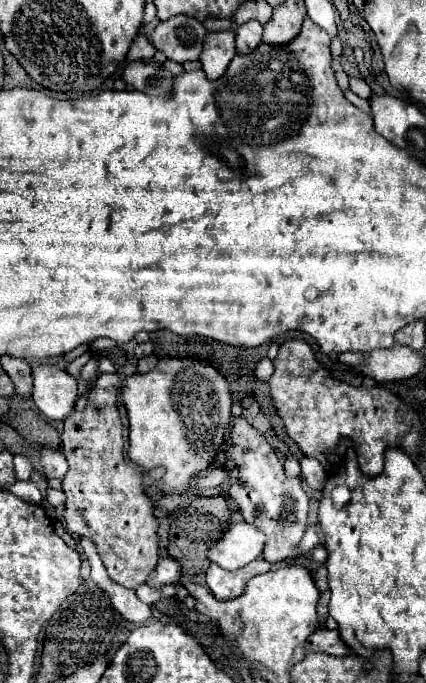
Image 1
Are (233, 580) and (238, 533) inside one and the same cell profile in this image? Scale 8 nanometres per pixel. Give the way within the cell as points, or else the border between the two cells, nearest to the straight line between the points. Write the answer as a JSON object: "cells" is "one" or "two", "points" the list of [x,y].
{"cells":"two","points":[[211,562],[217,563],[224,569],[236,570],[245,567],[256,559],[262,558]]}

